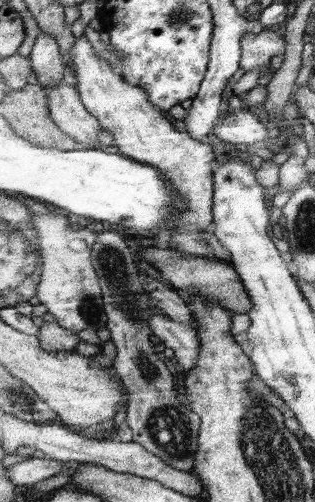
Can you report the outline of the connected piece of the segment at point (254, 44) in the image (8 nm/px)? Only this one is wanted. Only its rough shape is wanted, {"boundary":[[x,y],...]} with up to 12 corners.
{"boundary":[[271,29],[241,38],[240,68],[248,72],[285,54],[286,41]]}

